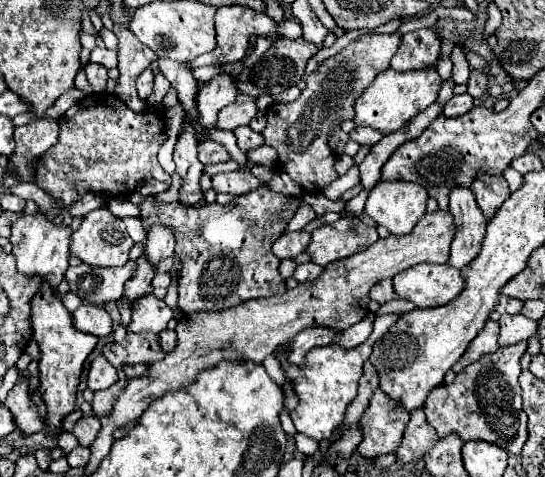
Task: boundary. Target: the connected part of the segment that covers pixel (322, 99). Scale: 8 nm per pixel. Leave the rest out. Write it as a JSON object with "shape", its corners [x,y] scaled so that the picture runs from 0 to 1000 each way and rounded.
{"shape":[[[668,73],[642,90],[631,107],[598,124],[576,153],[561,161],[561,187],[536,216],[503,216],[492,224],[492,262],[481,275],[484,300],[510,317],[506,354],[528,363],[558,400],[587,405],[624,367],[613,354],[613,321],[598,304],[602,279],[617,249],[646,249],[653,203],[686,170],[694,153],[712,145],[727,111],[734,73]]]}

